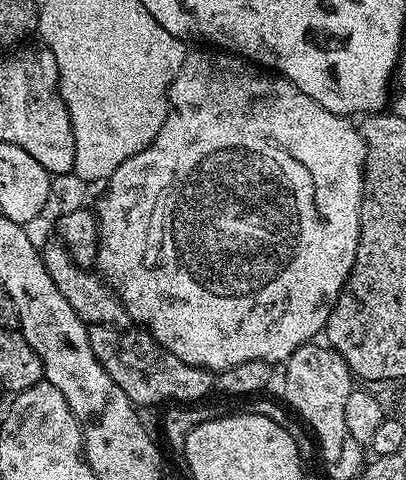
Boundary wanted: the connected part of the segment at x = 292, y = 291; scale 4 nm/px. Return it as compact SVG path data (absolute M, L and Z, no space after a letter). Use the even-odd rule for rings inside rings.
M226 50L203 51L207 52L188 51L177 78L173 78L171 89L167 92L167 117L161 126L161 130L157 130L157 138L153 138L153 142L145 150L133 154L133 158L125 158L125 162L121 162L121 166L117 166L117 170L113 170L113 174L108 176L105 181L107 189L104 190L103 197L99 200L99 208L97 207L97 219L99 221L97 268L105 277L107 283L110 284L120 302L125 306L128 317L136 325L142 326L150 332L151 337L165 350L177 354L177 358L181 358L181 362L189 362L198 368L206 368L212 374L218 374L225 371L229 366L241 366L241 362L253 362L254 360L264 360L272 366L278 365L278 360L279 363L287 361L293 354L293 350L297 350L303 344L312 343L318 337L315 335L318 332L320 335L326 329L329 314L345 286L347 275L353 270L353 262L357 258L359 219L361 218L361 202L363 201L363 163L367 157L367 147L358 127L348 117L333 114L329 110L325 110L325 106L317 106L317 102L313 102L313 98L309 98L309 94L301 94L301 90L297 90L297 86L293 86L293 82L289 82L278 72L268 70L242 56L237 56L234 52Z

